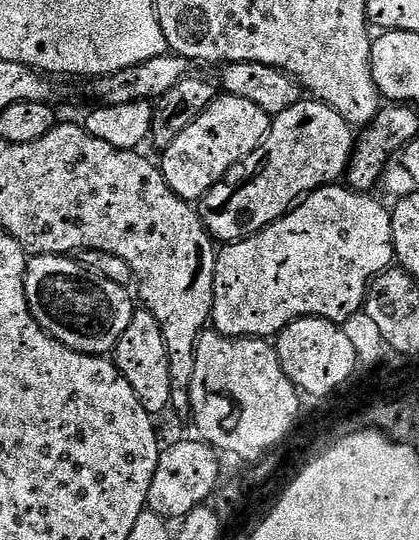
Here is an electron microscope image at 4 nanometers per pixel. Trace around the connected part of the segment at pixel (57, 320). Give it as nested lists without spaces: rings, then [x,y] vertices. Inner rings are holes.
[[[69,255],[65,256],[30,256],[26,266],[26,297],[30,302],[30,312],[34,315],[34,320],[39,324],[43,330],[52,338],[56,338],[64,346],[68,346],[72,350],[81,352],[83,356],[101,356],[105,357],[107,354],[113,353],[117,348],[122,335],[128,330],[128,326],[132,322],[136,305],[130,301],[130,296],[126,293],[127,289],[116,282],[108,282],[108,278],[98,275],[96,272],[90,271],[89,268],[82,267],[77,259],[71,258]]]

